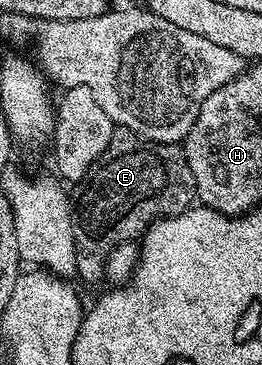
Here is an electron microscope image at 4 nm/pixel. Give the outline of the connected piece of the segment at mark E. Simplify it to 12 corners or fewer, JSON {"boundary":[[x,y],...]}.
{"boundary":[[114,129],[72,195],[76,277],[194,205],[185,151]]}

